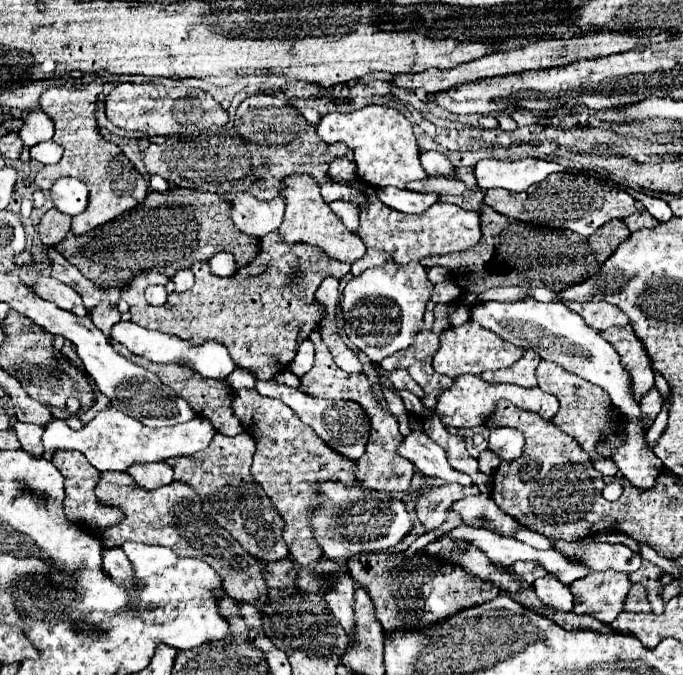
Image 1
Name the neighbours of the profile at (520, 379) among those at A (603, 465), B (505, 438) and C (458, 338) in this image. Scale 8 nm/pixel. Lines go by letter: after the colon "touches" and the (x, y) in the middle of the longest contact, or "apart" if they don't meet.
A: touches (535, 374)
B: apart
C: touches (506, 367)

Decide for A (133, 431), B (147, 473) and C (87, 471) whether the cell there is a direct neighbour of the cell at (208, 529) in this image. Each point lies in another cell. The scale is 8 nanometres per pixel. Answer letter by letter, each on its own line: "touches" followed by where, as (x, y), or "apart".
A: touches (113, 470)
B: touches (141, 486)
C: touches (106, 506)

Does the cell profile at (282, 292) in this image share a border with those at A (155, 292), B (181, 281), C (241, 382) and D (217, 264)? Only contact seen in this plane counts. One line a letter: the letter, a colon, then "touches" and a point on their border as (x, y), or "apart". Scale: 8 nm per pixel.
A: touches (148, 301)
B: touches (191, 286)
C: touches (247, 371)
D: touches (218, 275)

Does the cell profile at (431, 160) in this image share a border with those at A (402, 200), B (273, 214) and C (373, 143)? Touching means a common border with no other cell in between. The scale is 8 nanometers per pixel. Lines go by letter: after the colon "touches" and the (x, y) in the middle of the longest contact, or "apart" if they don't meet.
A: apart
B: apart
C: touches (422, 166)

